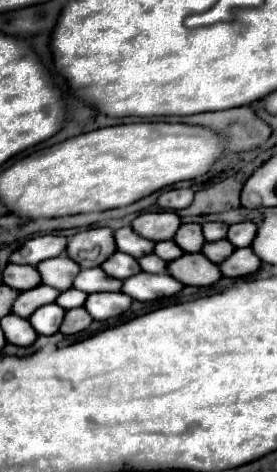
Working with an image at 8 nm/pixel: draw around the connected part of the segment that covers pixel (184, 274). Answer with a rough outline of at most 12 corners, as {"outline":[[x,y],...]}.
{"outline":[[183,253],[167,273],[183,285],[205,287],[221,279],[201,253]]}

